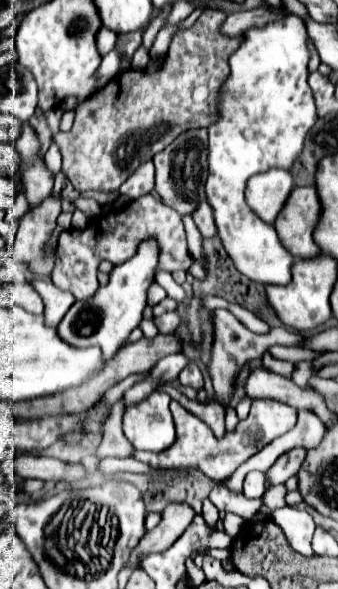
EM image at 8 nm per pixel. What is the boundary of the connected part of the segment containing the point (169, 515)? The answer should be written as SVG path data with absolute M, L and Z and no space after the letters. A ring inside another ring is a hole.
M170 503L162 511L162 521L140 539L138 547L132 549L132 555L124 567L142 567L142 561L152 553L164 553L190 525L194 511L188 503Z

